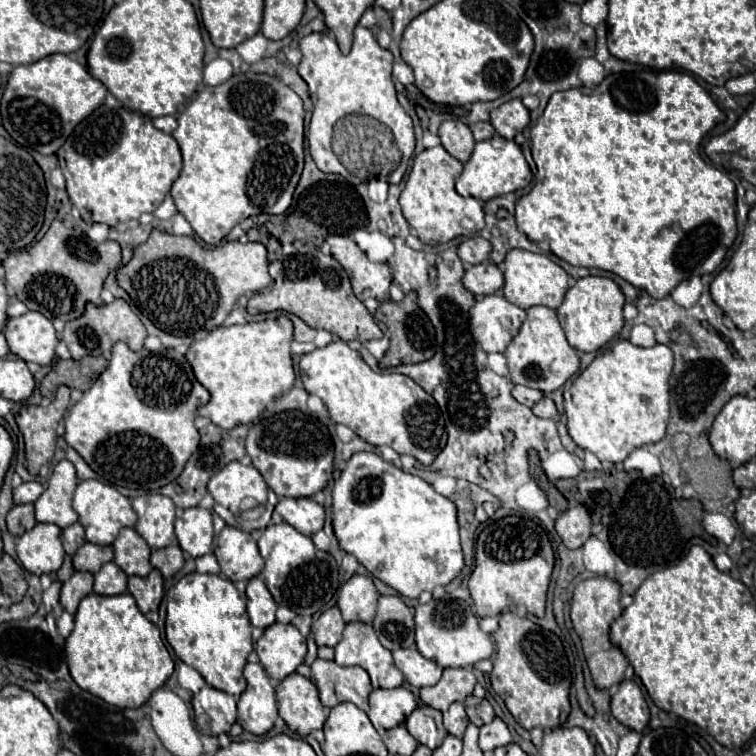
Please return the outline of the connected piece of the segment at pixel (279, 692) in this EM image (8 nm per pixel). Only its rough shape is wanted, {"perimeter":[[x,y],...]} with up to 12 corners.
{"perimeter":[[299,673],[275,689],[279,717],[301,737],[321,729],[317,687]]}

